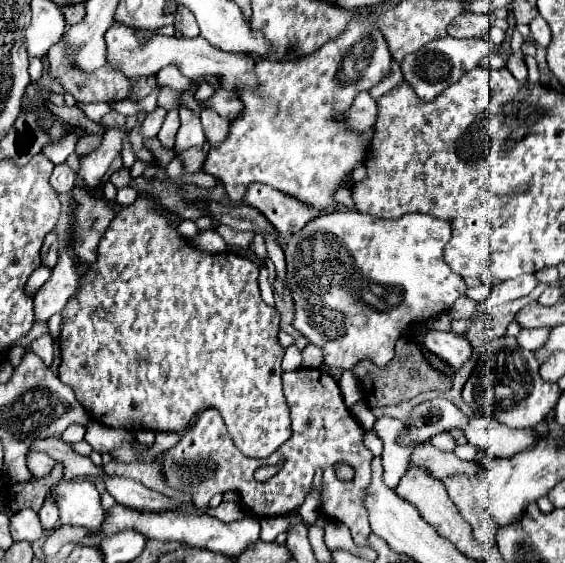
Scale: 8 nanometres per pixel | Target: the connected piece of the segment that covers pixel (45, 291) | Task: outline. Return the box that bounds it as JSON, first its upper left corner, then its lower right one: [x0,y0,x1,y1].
[35,247,79,323]

